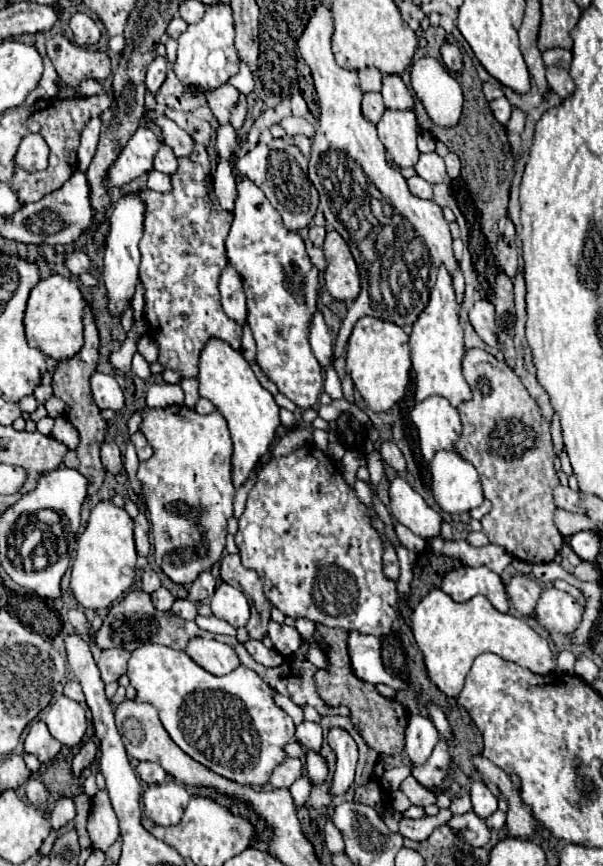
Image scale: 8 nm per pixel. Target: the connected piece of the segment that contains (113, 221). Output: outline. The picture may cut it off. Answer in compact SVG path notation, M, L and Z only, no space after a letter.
M139 190L135 192L123 192L123 196L113 204L109 214L109 234L105 242L105 268L103 268L103 282L109 296L109 310L113 314L121 314L123 308L133 298L135 282L139 274L139 240L143 236L143 222L145 222L145 202L139 196Z

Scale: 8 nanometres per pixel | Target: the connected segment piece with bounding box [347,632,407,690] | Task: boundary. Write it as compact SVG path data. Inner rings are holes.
M349 632L347 650L349 650L351 670L359 680L369 682L373 686L387 684L395 690L407 688L407 684L403 680L385 672L383 662L381 662L381 640L379 638L365 636L359 632Z

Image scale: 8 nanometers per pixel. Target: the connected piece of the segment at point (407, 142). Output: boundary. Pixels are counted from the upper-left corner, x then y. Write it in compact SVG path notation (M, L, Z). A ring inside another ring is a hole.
M385 110L377 122L379 138L385 144L393 162L401 168L409 168L419 160L417 150L417 118L413 110Z

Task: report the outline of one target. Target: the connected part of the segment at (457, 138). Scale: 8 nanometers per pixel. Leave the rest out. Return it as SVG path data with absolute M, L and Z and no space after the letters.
M465 56L465 66L461 72L457 72L457 82L463 88L465 104L463 104L463 116L457 124L457 128L441 128L433 122L419 122L419 126L427 132L431 132L437 140L441 140L445 146L449 146L451 152L455 152L461 160L461 178L465 180L467 190L471 192L475 204L481 204L481 228L483 234L493 248L499 240L497 222L507 216L507 202L509 202L509 186L513 178L513 158L509 156L509 142L505 128L495 120L495 116L489 110L489 104L481 92L481 80L477 76L477 70L471 62L471 58Z

